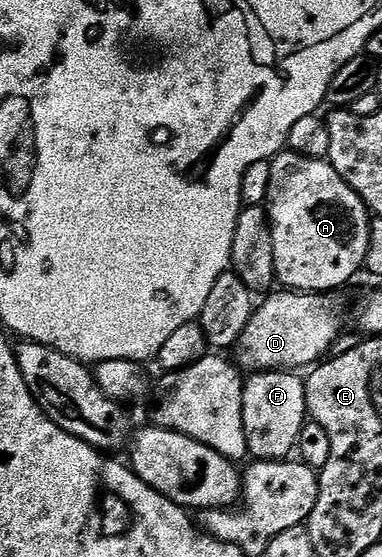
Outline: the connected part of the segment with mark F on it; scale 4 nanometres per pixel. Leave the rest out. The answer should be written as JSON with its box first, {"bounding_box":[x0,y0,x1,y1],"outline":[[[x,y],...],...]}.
{"bounding_box":[244,371,309,462],"outline":[[[295,371],[256,372],[244,381],[244,421],[248,451],[260,462],[287,460],[297,451],[300,435],[309,419],[305,381]]]}

